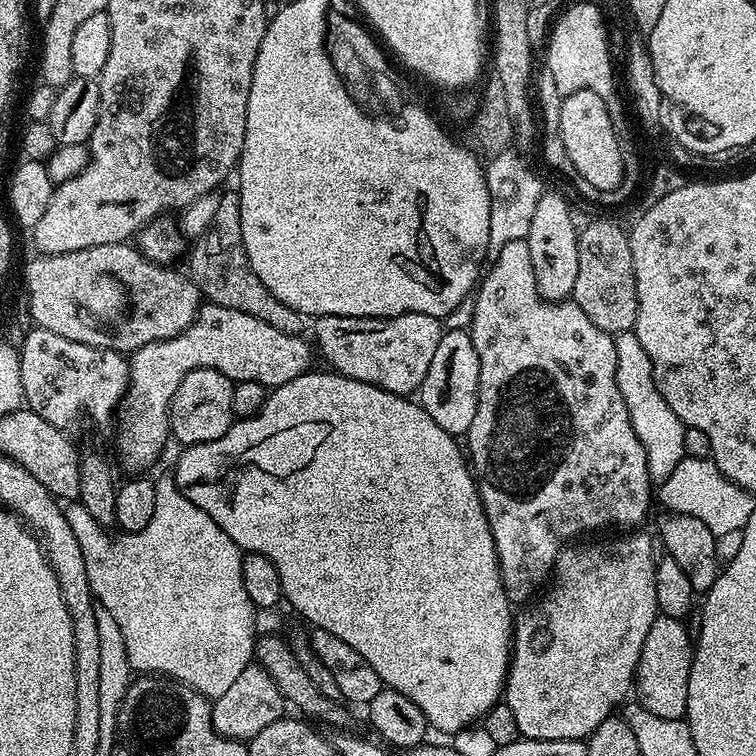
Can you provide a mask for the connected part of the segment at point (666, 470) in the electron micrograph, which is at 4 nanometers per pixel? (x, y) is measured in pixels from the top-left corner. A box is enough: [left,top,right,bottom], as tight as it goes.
[615,331,688,483]

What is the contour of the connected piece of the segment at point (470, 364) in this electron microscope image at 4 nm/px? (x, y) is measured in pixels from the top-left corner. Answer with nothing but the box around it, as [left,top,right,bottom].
[418,328,481,436]

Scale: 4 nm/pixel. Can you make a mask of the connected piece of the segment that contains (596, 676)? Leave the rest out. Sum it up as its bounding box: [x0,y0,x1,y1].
[502,530,658,740]

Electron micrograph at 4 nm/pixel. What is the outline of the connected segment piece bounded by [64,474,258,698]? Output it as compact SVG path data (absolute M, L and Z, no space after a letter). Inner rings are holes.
M168 474L155 481L154 518L146 530L115 534L106 530L79 502L64 508L66 522L78 538L82 558L86 560L86 578L90 578L90 590L99 607L110 610L122 638L126 641L126 658L136 674L159 674L181 680L204 696L215 698L238 679L238 674L253 663L256 651L257 609L253 608L242 584L242 558L244 552L234 538L206 514L190 498L180 492L175 475Z

